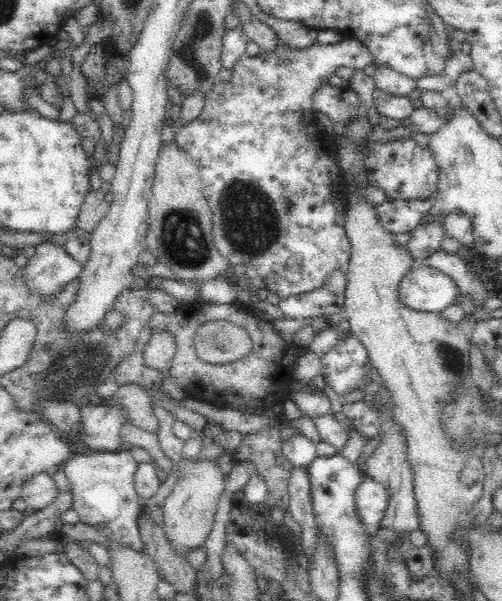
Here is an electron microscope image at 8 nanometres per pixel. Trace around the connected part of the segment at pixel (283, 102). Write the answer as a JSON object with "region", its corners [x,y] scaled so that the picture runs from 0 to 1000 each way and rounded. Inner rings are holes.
{"region":[[[691,63],[691,67],[683,67],[681,70],[673,70],[667,73],[639,73],[625,70],[622,75],[614,78],[604,80],[578,80],[576,77],[564,77],[564,73],[552,72],[550,82],[546,85],[540,85],[538,88],[528,88],[524,85],[518,85],[518,88],[510,95],[492,93],[486,90],[464,110],[462,120],[462,130],[448,136],[448,135],[434,135],[430,138],[430,143],[424,146],[424,150],[416,150],[416,156],[412,156],[408,161],[408,170],[404,176],[404,183],[400,185],[400,190],[392,191],[392,196],[384,196],[384,200],[378,200],[376,203],[365,203],[357,208],[357,213],[353,218],[349,218],[349,230],[347,235],[355,240],[361,250],[367,250],[384,270],[390,270],[390,275],[394,276],[394,285],[400,295],[400,313],[404,328],[408,328],[408,336],[416,341],[418,353],[424,353],[422,356],[422,388],[424,388],[424,401],[428,401],[428,409],[432,411],[432,416],[448,428],[460,441],[470,439],[486,439],[488,443],[500,443],[508,446],[508,449],[514,453],[514,461],[520,463],[520,466],[526,469],[524,481],[544,486],[556,493],[556,496],[572,496],[580,491],[590,489],[604,489],[614,488],[618,483],[627,483],[629,479],[639,479],[639,476],[645,474],[647,464],[659,456],[665,449],[675,449],[687,438],[695,433],[695,398],[691,398],[691,391],[687,391],[687,359],[689,359],[689,348],[687,348],[687,328],[685,328],[685,314],[679,296],[679,285],[675,285],[675,280],[671,280],[671,271],[667,271],[667,250],[663,243],[659,241],[659,228],[649,226],[643,223],[643,220],[631,218],[631,208],[629,206],[629,195],[627,186],[624,186],[622,178],[622,163],[627,156],[627,151],[635,148],[643,140],[651,138],[651,133],[665,123],[665,116],[671,111],[695,111],[697,115],[703,115],[707,118],[723,118],[731,110],[737,110],[739,106],[747,108],[747,101],[743,97],[743,92],[735,87],[735,82],[719,70],[715,65],[709,63]]]}

